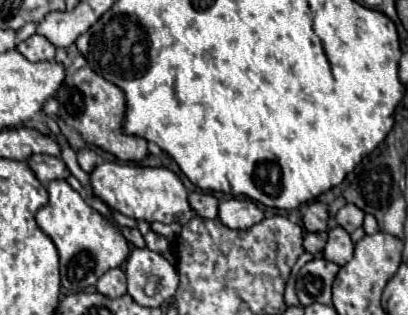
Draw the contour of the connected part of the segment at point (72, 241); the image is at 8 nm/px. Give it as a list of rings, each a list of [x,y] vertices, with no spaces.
[[[55,179],[47,187],[49,203],[35,213],[39,229],[51,237],[59,251],[61,261],[61,285],[73,293],[89,289],[97,283],[97,279],[109,269],[123,267],[129,255],[129,245],[119,233],[119,229],[103,219],[93,207],[85,203],[85,199],[63,179]]]

